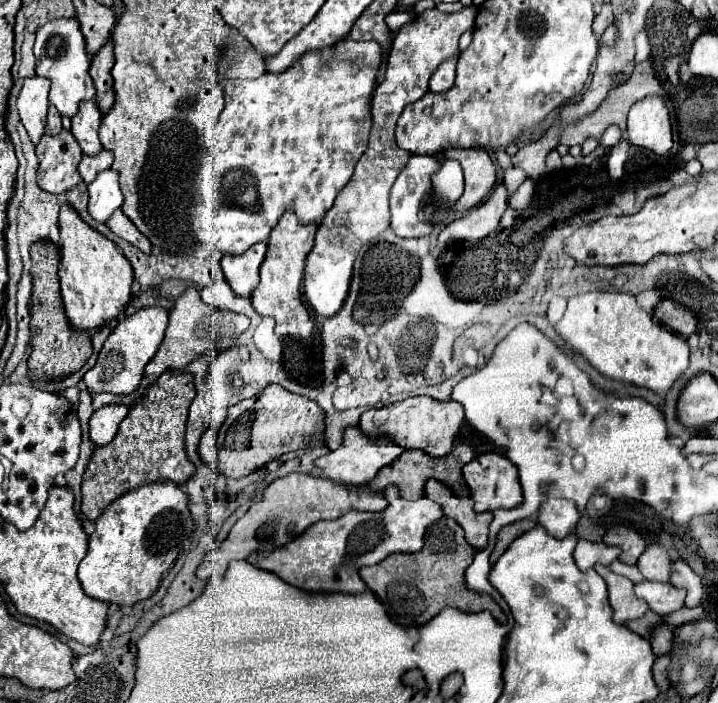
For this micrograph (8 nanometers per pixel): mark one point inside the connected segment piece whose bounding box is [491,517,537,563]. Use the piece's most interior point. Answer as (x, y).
(511, 532)

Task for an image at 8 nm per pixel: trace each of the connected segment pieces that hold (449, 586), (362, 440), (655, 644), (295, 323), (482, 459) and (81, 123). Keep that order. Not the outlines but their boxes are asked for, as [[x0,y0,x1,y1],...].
[[359,517,507,627],[315,427,405,487],[651,623,673,655],[253,211,317,343],[463,453,523,511],[71,99,103,155]]

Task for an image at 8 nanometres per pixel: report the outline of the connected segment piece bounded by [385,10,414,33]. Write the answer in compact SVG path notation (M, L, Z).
M402 11L402 12L391 12L391 15L387 15L385 23L389 29L396 33L405 23L410 22L414 18L414 15L411 11Z

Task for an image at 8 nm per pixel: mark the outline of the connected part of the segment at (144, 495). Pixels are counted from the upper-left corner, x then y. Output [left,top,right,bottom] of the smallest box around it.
[77,481,195,605]

